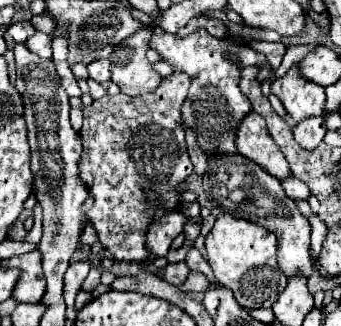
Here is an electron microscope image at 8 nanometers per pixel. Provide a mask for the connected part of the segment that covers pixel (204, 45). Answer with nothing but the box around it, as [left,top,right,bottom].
[149,27,321,157]

